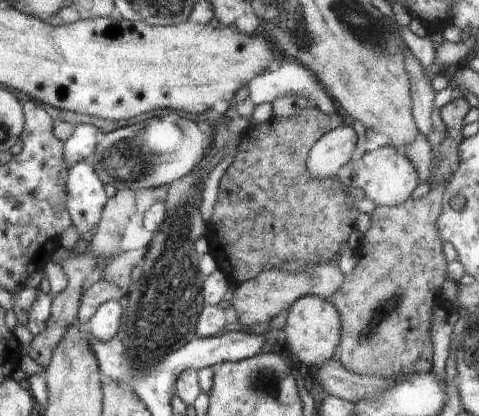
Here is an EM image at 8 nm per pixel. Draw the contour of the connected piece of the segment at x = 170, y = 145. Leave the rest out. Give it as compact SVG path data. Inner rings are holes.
M169 111L163 117L149 118L101 135L91 164L104 185L111 183L118 190L130 189L134 193L140 189L153 189L161 185L169 185L185 177L187 172L191 172L197 164L201 163L206 151L213 146L213 135L215 135L213 129L210 133L202 133L197 123L177 115L175 111Z

